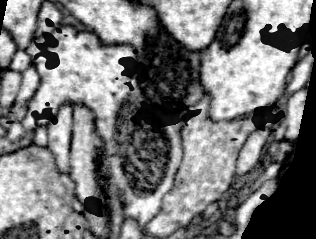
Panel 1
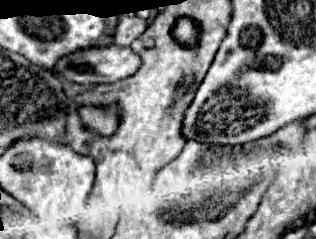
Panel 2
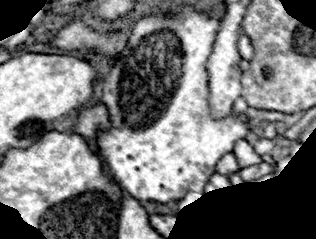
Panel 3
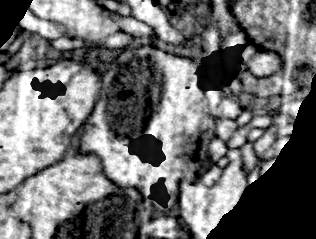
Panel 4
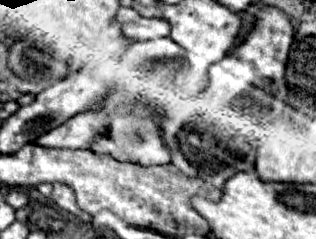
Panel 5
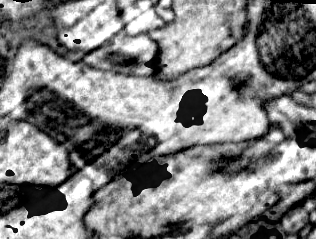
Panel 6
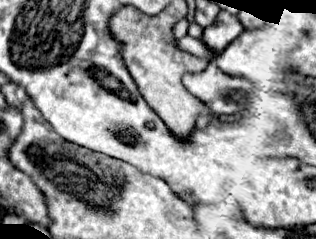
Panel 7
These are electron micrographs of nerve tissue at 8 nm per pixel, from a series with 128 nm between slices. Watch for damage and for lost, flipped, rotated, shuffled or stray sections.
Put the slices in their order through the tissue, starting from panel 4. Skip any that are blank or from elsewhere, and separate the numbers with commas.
4, 3, 1, 5, 6, 7, 2

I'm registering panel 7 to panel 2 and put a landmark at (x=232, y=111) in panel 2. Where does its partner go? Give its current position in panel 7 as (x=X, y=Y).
(x=109, y=121)

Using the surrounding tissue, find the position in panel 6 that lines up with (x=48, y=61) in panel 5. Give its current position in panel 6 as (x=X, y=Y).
(x=277, y=61)

